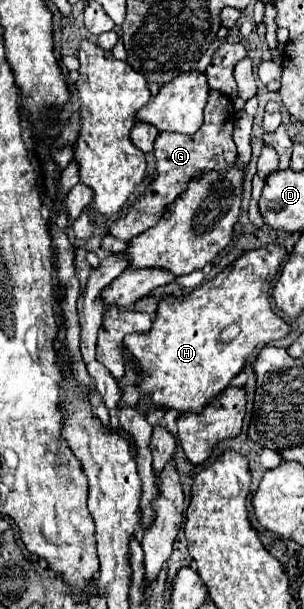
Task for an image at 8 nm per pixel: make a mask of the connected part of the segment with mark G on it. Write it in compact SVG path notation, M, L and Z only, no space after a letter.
M209 91L209 99L205 107L205 121L193 135L181 135L181 133L159 133L157 135L155 149L153 149L157 163L155 163L151 185L137 199L133 219L117 219L113 223L105 223L107 231L121 241L131 241L133 237L141 235L143 231L147 231L161 219L161 213L167 209L167 205L173 203L187 189L187 183L193 177L205 171L217 171L217 173L229 171L237 155L235 143L233 143L233 127L235 127L233 101L221 91Z

